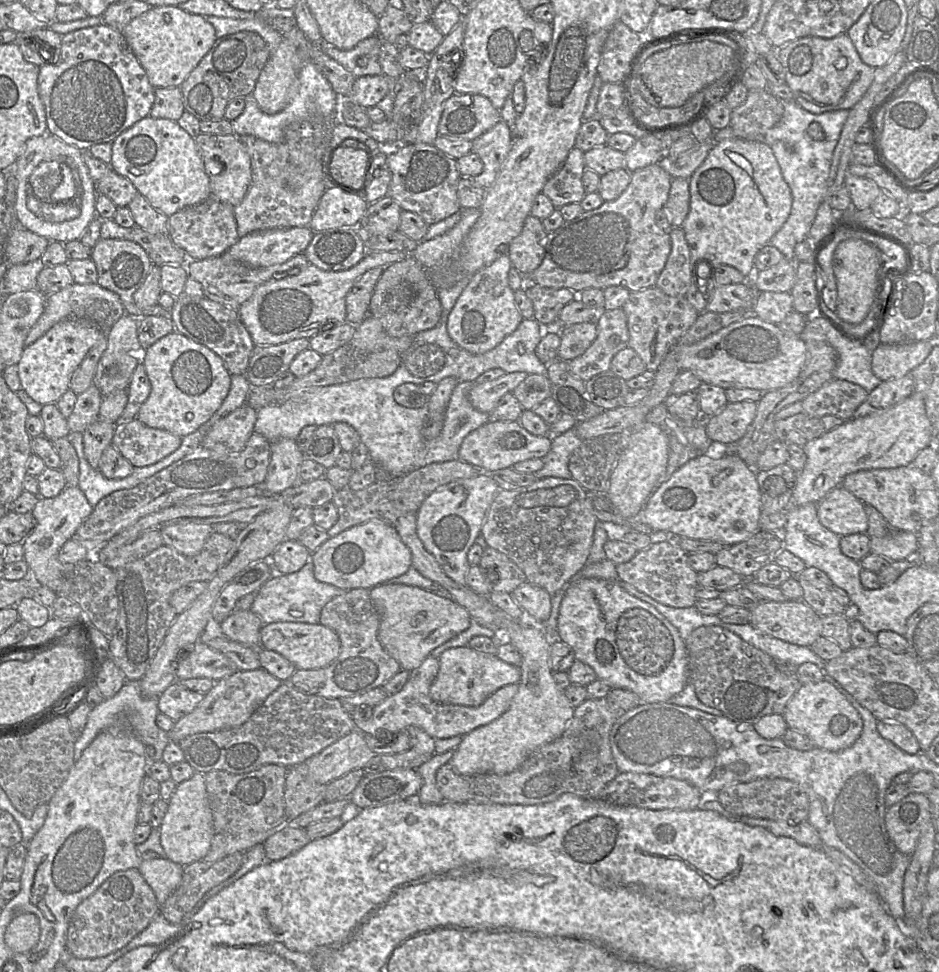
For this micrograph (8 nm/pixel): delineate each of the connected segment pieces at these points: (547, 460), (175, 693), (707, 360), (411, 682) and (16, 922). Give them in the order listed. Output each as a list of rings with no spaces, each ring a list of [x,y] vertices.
[[[575,427],[551,437],[551,448],[542,458],[543,467],[533,475],[537,480],[547,477],[571,479],[568,469],[569,458],[583,440],[577,435]]]
[[[173,682],[157,697],[158,713],[163,713],[176,722],[192,712],[204,695],[205,693],[191,691]]]
[[[748,315],[708,337],[690,344],[675,345],[678,367],[689,370],[703,383],[726,389],[754,389],[762,393],[782,388],[795,380],[807,358],[805,343],[784,333],[776,324]]]
[[[430,655],[426,657],[420,666],[409,672],[409,678],[401,691],[389,695],[375,706],[363,708],[351,715],[355,730],[359,730],[364,734],[380,736],[397,734],[409,726],[418,726],[434,739],[464,736],[500,717],[508,709],[518,691],[518,684],[508,684],[495,691],[476,707],[441,704],[430,697],[430,687],[438,670],[438,658]]]
[[[32,912],[15,916],[8,924],[4,941],[15,952],[25,952],[33,948],[40,937],[40,922]]]

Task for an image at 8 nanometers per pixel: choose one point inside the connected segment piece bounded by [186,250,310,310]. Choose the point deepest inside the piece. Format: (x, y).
(224, 279)

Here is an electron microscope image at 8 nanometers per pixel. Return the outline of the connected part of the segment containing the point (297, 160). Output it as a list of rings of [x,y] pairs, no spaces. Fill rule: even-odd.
[[[309,126],[295,145],[285,142],[269,143],[250,135],[240,136],[239,140],[250,156],[252,178],[247,194],[234,208],[238,236],[241,238],[259,231],[309,226],[313,213],[328,187],[325,167],[323,161],[316,156],[315,138],[310,135]],[[288,160],[299,167],[299,174],[302,175],[302,185],[298,188],[289,188],[285,184],[284,168]]]

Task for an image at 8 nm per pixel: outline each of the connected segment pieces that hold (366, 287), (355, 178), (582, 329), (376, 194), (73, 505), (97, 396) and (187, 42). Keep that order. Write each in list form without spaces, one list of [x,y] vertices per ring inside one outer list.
[[[385,267],[366,271],[353,285],[346,297],[346,321],[357,326],[369,314],[370,301]]]
[[[338,146],[331,153],[327,168],[335,180],[357,188],[362,184],[367,159],[364,150]]]
[[[584,322],[562,326],[559,334],[558,359],[571,361],[582,355],[593,343],[597,336],[597,324],[595,322]]]
[[[383,147],[383,150],[373,152],[369,181],[361,194],[368,203],[373,203],[389,194],[391,171],[387,163],[387,151],[388,149]]]
[[[67,486],[53,498],[38,498],[32,510],[35,519],[33,530],[23,540],[24,560],[36,583],[46,586],[61,595],[69,590],[69,572],[71,565],[58,559],[60,548],[71,539],[82,522],[92,513],[93,507],[78,486]]]
[[[94,384],[77,396],[74,409],[67,418],[71,433],[83,433],[99,418],[102,400],[103,396]]]
[[[178,6],[150,7],[131,20],[121,34],[155,89],[179,87],[217,39],[214,27],[205,17],[185,12]]]

